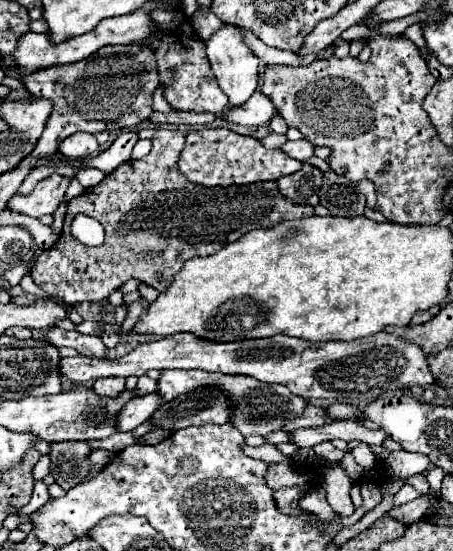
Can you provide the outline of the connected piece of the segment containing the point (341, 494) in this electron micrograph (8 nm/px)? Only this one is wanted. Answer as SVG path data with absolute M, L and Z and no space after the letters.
M338 462L326 464L326 468L322 470L322 486L326 490L328 504L334 508L334 512L338 516L354 514L356 508L354 508L354 504L350 500L352 484L348 482L348 476L344 474L344 470L340 468Z

